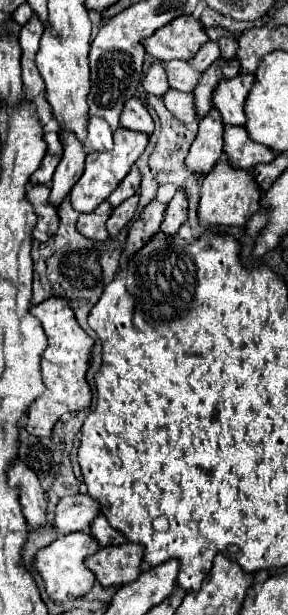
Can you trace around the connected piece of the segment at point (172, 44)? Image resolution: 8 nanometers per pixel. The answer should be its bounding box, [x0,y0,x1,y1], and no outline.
[144,16,208,60]

